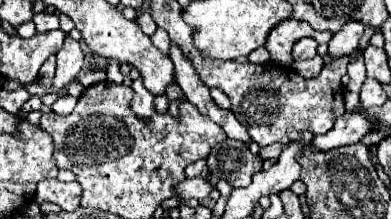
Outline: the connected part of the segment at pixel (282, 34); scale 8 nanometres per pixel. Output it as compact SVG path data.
M288 18L288 20L280 22L280 26L276 26L276 30L272 30L268 40L266 40L266 48L272 54L272 60L278 64L290 66L294 62L292 60L292 46L304 36L312 36L320 44L328 44L332 38L332 34L316 32L312 26L308 26L302 20Z

